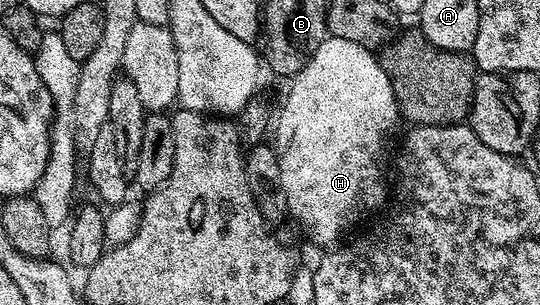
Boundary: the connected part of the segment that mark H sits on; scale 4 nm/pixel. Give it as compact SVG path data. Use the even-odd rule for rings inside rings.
M329 35L327 40L323 40L323 42L318 46L318 50L314 50L314 54L312 56L309 56L308 59L304 61L304 69L301 70L298 75L291 77L289 84L292 85L289 86L288 97L285 98L284 105L282 105L280 108L280 117L278 117L277 115L274 120L274 132L276 128L276 142L274 141L274 149L277 156L278 171L281 175L282 192L283 194L286 194L286 206L288 207L287 215L291 217L292 220L293 218L296 219L297 222L300 223L302 227L304 227L305 234L308 235L314 243L328 244L324 246L332 246L335 245L337 241L339 241L336 239L338 239L339 236L343 234L343 232L350 231L351 228L354 227L355 224L363 218L363 216L370 215L371 212L375 210L375 208L381 207L380 209L383 209L385 207L386 201L389 199L390 192L389 189L386 187L386 184L384 188L384 163L386 163L388 160L388 143L391 142L392 135L394 135L396 132L396 127L398 127L399 124L402 124L400 106L399 104L397 104L396 95L394 94L394 90L390 86L390 78L382 70L382 66L380 65L377 53L371 48L363 48L362 46L358 46L358 42L346 42L346 38L338 38L334 35Z

